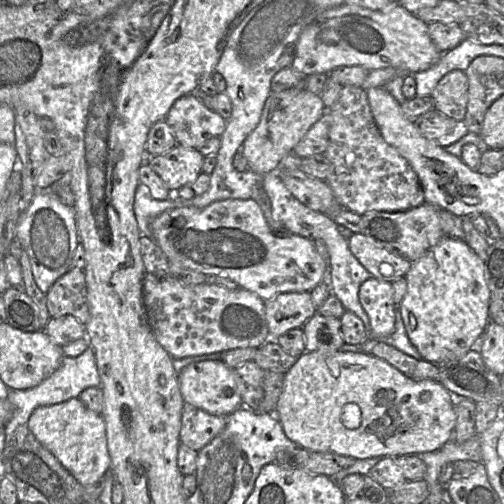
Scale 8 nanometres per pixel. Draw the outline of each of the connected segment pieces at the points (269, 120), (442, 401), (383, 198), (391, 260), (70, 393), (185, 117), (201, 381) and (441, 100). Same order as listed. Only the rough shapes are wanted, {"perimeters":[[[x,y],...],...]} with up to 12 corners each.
{"perimeters":[[[307,89],[271,91],[241,145],[249,170],[276,171],[324,113]],[[305,351],[277,411],[299,447],[435,451],[454,396],[365,352]],[[343,86],[325,181],[344,208],[425,203],[416,172],[382,137],[367,93]],[[361,233],[348,243],[360,264],[379,280],[404,278],[412,262]],[[95,353],[64,355],[39,385],[9,389],[4,448],[37,407],[101,387]],[[193,94],[165,120],[177,144],[199,149],[227,120]],[[222,360],[184,367],[185,403],[219,416],[241,408],[234,369]],[[445,74],[431,97],[435,110],[463,121],[468,79]]]}

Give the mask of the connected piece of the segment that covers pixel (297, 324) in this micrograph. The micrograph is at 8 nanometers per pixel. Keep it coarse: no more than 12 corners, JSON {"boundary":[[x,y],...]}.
{"boundary":[[311,292],[266,301],[270,338],[301,328],[318,312]]}

